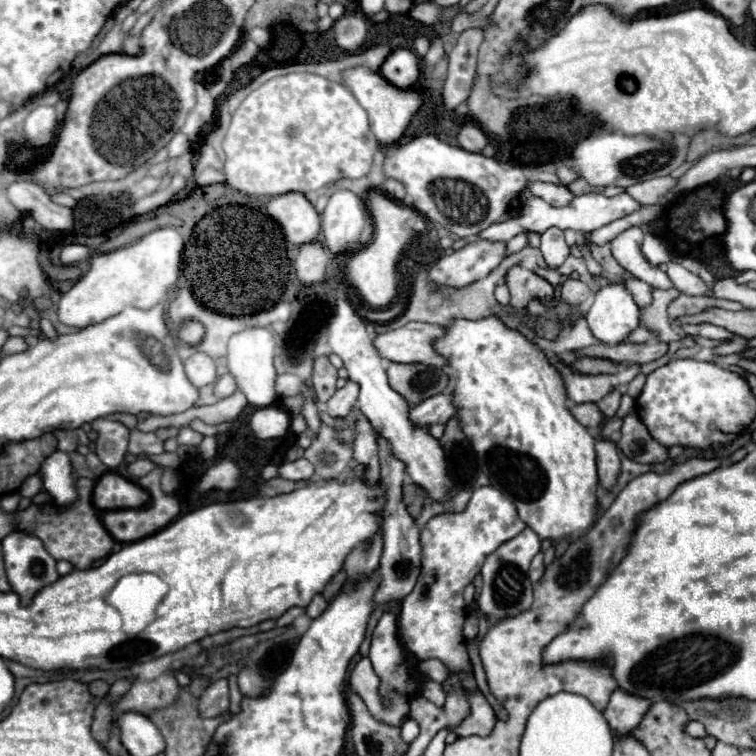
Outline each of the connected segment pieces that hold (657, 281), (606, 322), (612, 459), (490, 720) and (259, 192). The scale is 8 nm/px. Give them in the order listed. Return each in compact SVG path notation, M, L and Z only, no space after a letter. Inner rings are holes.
M632 227L624 233L620 233L610 245L612 245L612 255L616 261L630 271L636 279L646 281L654 289L670 289L672 283L664 271L658 267L650 265L648 259L642 253L642 241L644 241L644 231L640 227Z
M606 285L596 293L596 299L586 315L592 335L608 345L618 345L640 323L640 309L624 285Z
M596 441L596 461L598 461L598 479L604 489L612 489L620 475L620 457L612 441Z
M468 693L468 699L472 705L472 713L456 727L454 733L458 733L460 737L470 737L470 735L486 737L486 735L490 735L496 721L498 721L494 709L490 707L490 703L484 699L482 693Z
M288 73L274 77L252 91L232 115L232 123L222 141L226 183L236 191L256 197L274 197L290 191L308 193L332 185L340 179L364 177L378 149L366 111L342 83L312 73Z

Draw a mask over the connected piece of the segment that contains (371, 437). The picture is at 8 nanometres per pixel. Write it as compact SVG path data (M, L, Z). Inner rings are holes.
M358 407L352 409L350 419L354 421L354 429L356 429L356 439L352 443L352 447L354 447L354 461L358 465L364 465L366 467L366 477L372 483L376 483L378 477L380 477L376 433L374 433L370 421L362 415L362 411Z

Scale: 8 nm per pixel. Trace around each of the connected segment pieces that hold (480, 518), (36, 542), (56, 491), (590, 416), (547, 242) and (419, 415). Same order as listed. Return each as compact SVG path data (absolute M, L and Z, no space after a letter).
M480 487L474 491L468 507L462 513L442 513L432 517L422 529L422 571L414 591L402 601L400 607L400 639L408 653L416 659L440 659L452 671L470 671L470 659L466 653L466 641L463 635L463 625L468 615L468 606L464 603L462 591L466 585L474 581L480 573L480 567L492 551L496 551L502 543L516 537L526 525L520 521L516 507L494 487Z
M12 531L2 541L4 549L4 563L6 563L6 575L8 583L12 585L12 591L20 595L20 601L24 605L30 605L34 595L44 589L46 585L52 585L60 575L56 571L56 559L44 549L42 541L38 537L32 537L24 531Z
M54 451L50 457L46 457L38 475L42 479L42 489L50 495L52 503L68 509L68 505L78 499L78 489L74 489L74 469L64 451Z
M582 403L582 405L570 405L570 413L578 423L582 423L588 429L596 429L602 421L602 415L594 403Z
M550 227L546 233L542 233L540 241L542 241L542 245L540 245L542 257L550 269L560 267L564 263L564 259L570 255L568 245L564 241L564 231L558 227Z
M440 393L434 397L428 397L420 405L412 407L410 419L420 427L430 427L434 423L446 423L458 409L454 409L454 395L452 393Z

